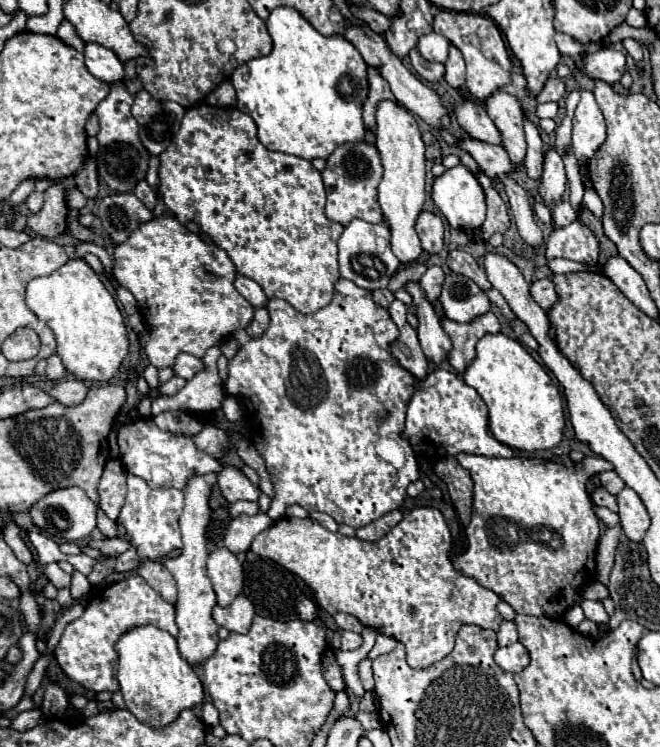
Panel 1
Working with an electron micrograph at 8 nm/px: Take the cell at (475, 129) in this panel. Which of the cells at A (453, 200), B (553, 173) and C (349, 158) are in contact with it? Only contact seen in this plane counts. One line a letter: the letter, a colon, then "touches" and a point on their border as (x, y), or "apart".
A: apart
B: apart
C: apart

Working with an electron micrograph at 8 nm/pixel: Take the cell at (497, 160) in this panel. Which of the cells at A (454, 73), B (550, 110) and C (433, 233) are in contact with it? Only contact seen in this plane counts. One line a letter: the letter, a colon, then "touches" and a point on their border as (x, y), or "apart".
A: apart
B: apart
C: apart

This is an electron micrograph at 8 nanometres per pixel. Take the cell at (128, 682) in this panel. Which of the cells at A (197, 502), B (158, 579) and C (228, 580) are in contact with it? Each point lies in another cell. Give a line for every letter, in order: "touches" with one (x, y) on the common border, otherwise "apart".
A: touches (181, 655)
B: apart
C: apart

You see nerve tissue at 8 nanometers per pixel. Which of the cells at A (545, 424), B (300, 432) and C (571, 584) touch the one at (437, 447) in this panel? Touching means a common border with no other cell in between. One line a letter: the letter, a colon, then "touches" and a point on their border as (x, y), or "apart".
A: touches (487, 413)
B: touches (405, 420)
C: touches (485, 455)

